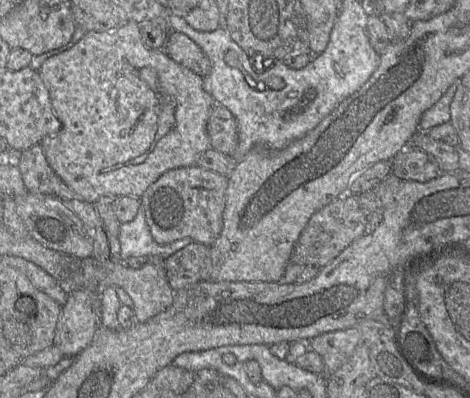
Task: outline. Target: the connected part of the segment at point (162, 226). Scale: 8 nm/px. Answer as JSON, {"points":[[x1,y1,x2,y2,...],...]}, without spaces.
{"points":[[198,166,162,174,140,198,153,239,167,244,190,237,194,242,211,246,222,229,227,186,228,176]]}

